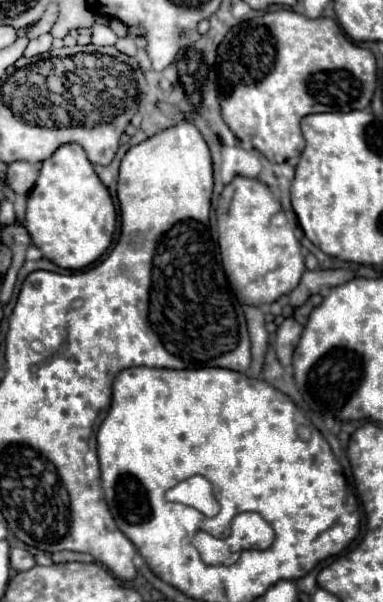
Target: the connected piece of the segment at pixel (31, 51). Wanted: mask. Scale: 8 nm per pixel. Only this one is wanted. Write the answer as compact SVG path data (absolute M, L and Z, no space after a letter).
M43 34L39 38L33 38L27 48L25 48L25 56L37 56L37 54L45 54L51 50L51 34Z

